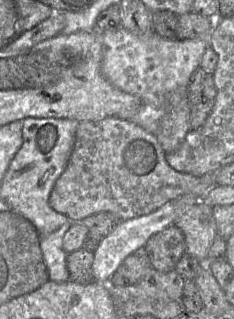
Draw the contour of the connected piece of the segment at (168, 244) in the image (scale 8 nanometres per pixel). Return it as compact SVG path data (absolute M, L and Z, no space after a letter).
M168 226L150 237L145 249L152 268L163 273L173 271L178 261L186 253L184 235L177 226Z

